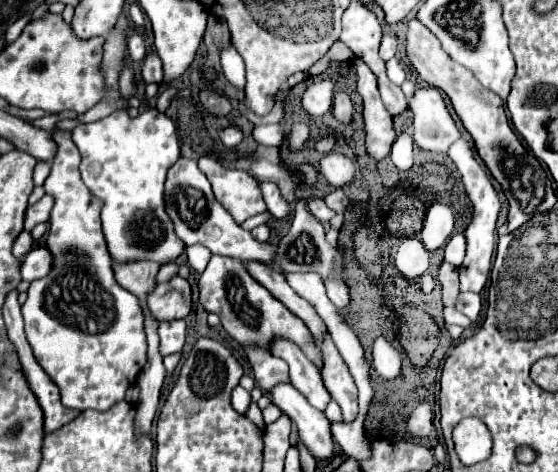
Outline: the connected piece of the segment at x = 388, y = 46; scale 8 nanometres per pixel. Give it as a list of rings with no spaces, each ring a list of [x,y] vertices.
[[[383,35],[383,41],[381,41],[381,59],[383,61],[389,61],[397,51],[397,41],[395,37],[391,35]]]

